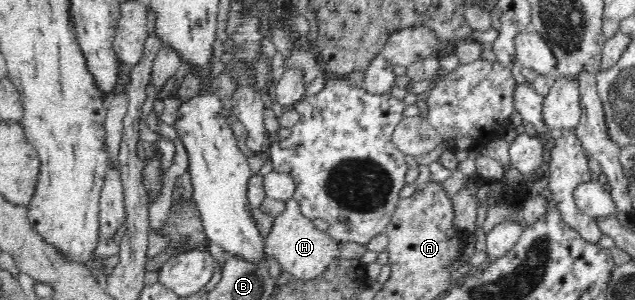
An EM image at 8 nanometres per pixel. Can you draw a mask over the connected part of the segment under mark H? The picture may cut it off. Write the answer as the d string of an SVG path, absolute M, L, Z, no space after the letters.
M294 198L286 202L286 209L274 218L271 230L265 236L268 254L274 256L283 271L302 279L321 274L338 253L338 243L327 231L315 228L313 221L303 216Z

